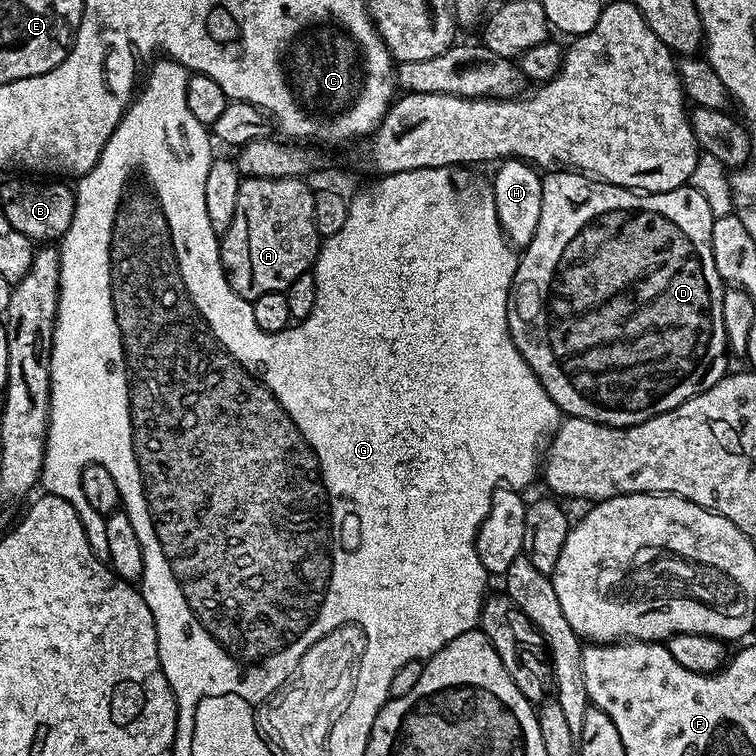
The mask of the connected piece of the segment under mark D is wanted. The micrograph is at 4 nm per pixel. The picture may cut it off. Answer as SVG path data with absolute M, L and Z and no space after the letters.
M552 170L542 182L542 218L530 246L519 253L512 289L508 295L508 329L518 354L534 370L538 382L550 394L565 417L577 416L606 424L610 428L629 428L663 412L674 410L682 402L710 390L729 371L726 330L722 326L722 298L725 283L714 266L712 221L706 198L689 186L669 192L638 192L617 184L603 183L583 172Z

